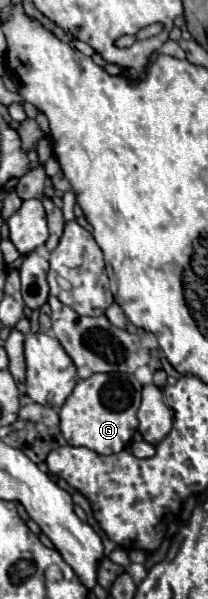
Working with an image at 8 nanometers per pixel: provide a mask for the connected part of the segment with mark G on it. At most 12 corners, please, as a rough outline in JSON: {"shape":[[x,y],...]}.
{"shape":[[124,374],[80,380],[60,410],[70,446],[122,452],[140,392]]}

